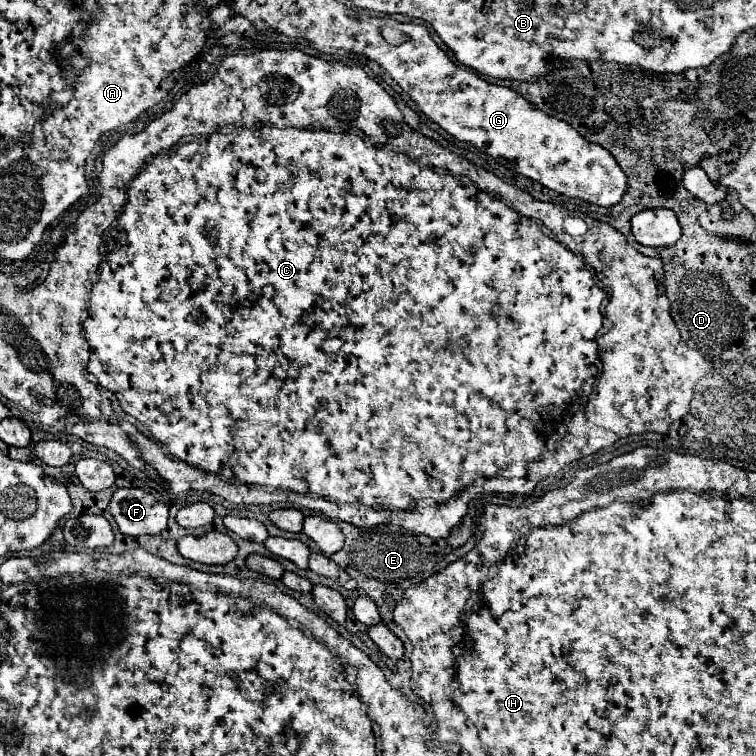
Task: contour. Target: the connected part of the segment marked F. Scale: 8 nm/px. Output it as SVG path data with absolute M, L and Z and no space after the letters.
M118 488L110 502L110 514L120 532L134 538L158 534L168 522L168 506L156 502L144 488Z

